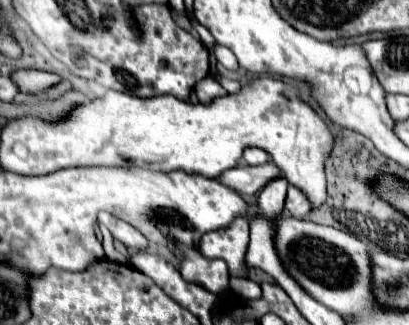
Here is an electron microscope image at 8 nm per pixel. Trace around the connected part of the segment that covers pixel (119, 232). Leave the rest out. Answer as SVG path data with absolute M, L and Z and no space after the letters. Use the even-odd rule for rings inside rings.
M101 213L99 215L99 221L111 231L111 235L121 241L125 247L133 247L133 249L139 249L139 251L147 251L147 239L135 229L131 227L129 223L121 221L121 219L115 219L113 215L109 213Z

